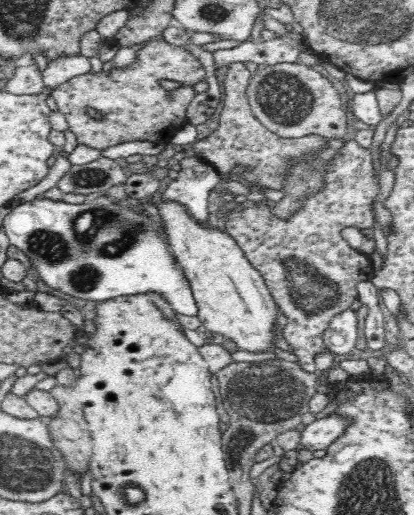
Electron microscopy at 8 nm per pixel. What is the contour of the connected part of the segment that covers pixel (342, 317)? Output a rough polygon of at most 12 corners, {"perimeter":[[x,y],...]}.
{"perimeter":[[350,308],[332,317],[326,349],[345,355],[356,347],[357,317]]}

